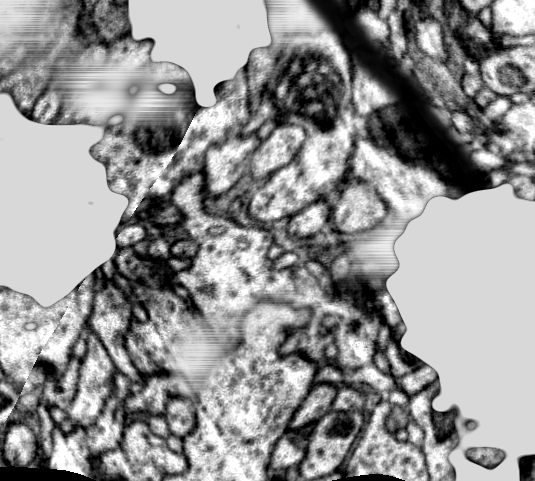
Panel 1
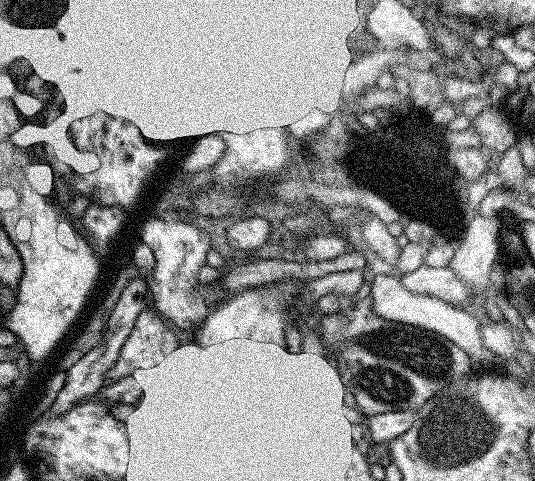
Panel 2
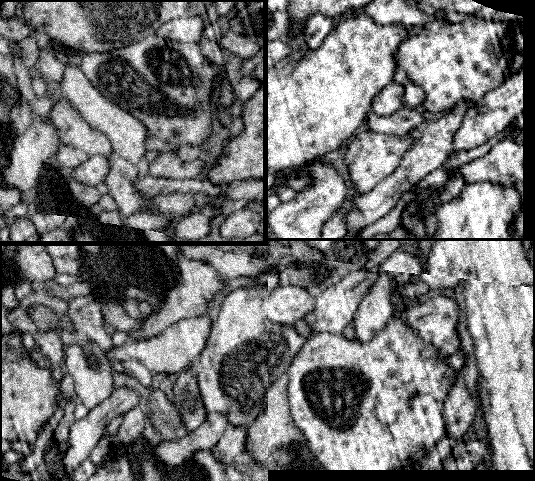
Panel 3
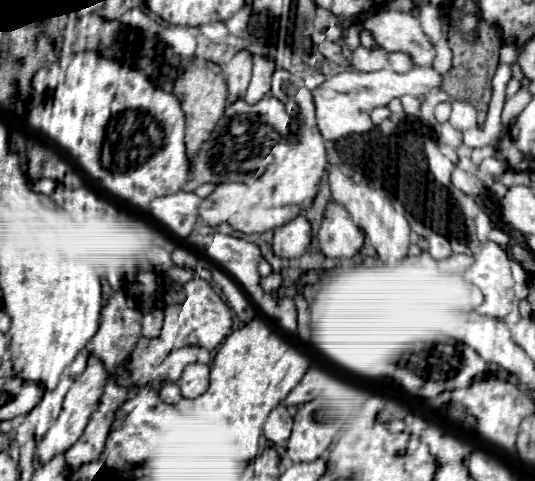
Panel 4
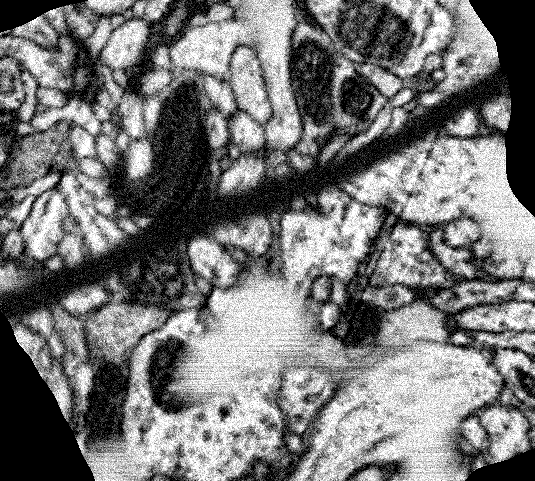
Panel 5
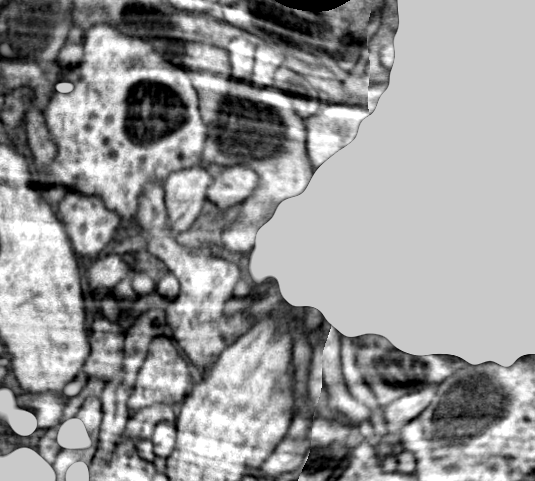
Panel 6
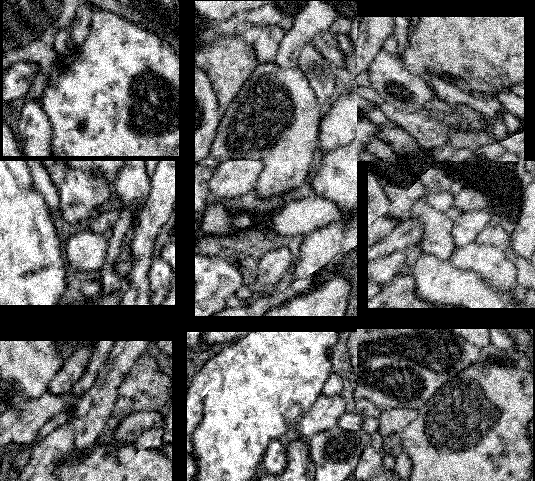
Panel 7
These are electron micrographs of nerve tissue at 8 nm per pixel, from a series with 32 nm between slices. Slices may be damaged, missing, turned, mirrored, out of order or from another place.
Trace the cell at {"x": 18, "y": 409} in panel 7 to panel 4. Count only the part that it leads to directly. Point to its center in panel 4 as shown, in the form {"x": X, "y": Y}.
{"x": 1, "y": 400}

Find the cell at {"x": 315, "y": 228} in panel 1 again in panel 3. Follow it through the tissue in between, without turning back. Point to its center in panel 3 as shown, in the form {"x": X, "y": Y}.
{"x": 242, "y": 223}

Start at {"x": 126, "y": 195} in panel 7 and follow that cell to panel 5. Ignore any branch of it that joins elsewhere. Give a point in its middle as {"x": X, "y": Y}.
{"x": 336, "y": 237}

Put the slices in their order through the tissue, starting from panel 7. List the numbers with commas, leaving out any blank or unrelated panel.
7, 3, 2, 6, 5, 4, 1

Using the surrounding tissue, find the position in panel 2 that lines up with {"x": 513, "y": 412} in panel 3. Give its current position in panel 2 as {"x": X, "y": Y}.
{"x": 6, "y": 164}

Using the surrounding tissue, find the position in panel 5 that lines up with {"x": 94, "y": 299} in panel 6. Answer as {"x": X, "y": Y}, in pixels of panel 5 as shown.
{"x": 364, "y": 356}

